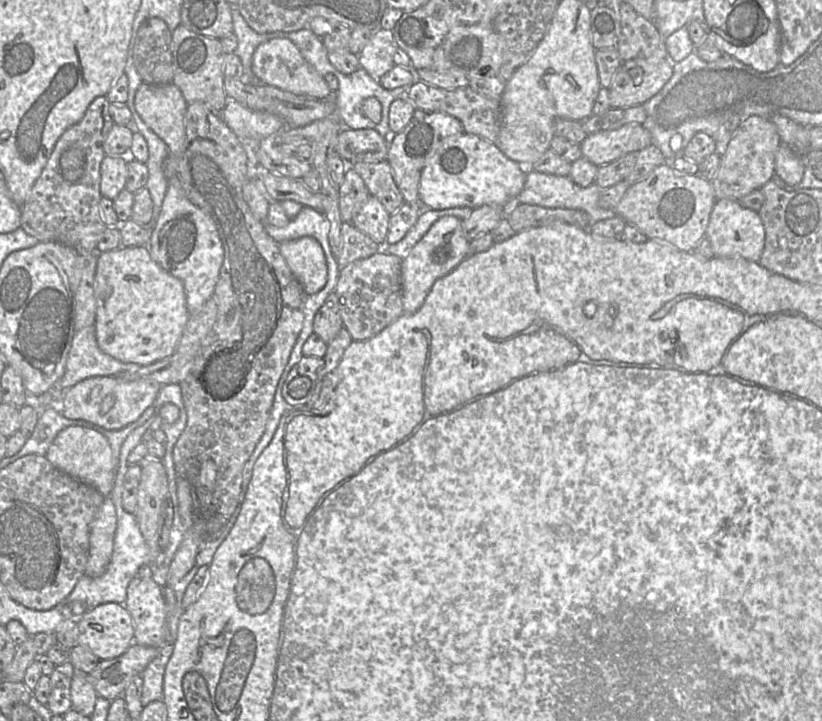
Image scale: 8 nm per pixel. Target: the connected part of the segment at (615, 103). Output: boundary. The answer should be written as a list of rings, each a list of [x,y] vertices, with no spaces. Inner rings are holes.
[[[669,57],[659,62],[641,58],[623,61],[608,88],[610,107],[621,109],[643,105],[670,80],[673,65]]]

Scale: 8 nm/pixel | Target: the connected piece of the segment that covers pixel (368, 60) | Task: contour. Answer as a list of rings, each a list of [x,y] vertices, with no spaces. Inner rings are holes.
[[[379,30],[371,36],[358,54],[361,69],[365,70],[374,80],[380,81],[395,66],[394,54],[397,49],[392,30]]]

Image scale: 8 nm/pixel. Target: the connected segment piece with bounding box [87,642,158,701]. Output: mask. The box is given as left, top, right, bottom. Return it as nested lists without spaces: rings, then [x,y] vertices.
[[[133,642],[122,655],[100,660],[87,677],[100,697],[112,701],[123,695],[130,682],[157,654],[158,649]]]

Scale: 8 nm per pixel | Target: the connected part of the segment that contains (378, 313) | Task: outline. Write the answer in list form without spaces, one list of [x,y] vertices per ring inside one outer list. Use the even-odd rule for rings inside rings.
[[[380,251],[354,261],[339,271],[335,289],[344,328],[353,341],[368,340],[400,318],[404,312],[401,296],[402,259]]]

